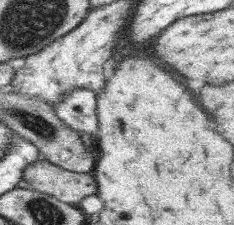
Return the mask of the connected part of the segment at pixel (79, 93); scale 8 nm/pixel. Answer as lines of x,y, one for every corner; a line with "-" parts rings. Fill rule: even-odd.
74,88
64,94
61,102
56,102
51,108
71,129
75,129
79,134
87,132
89,136
95,138
98,124
93,91
87,88

